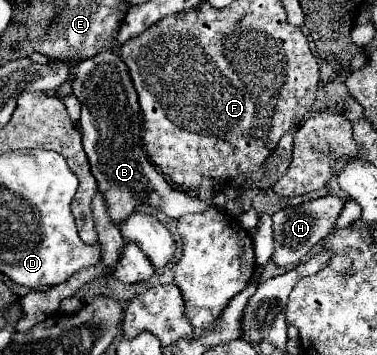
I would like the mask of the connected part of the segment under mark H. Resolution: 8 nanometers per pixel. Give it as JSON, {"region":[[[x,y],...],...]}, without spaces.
{"region":[[[325,196],[311,202],[305,202],[297,208],[283,208],[273,214],[273,238],[275,238],[275,252],[271,260],[277,266],[297,266],[307,258],[311,248],[319,244],[335,226],[335,220],[343,208],[343,200],[337,196]]]}

